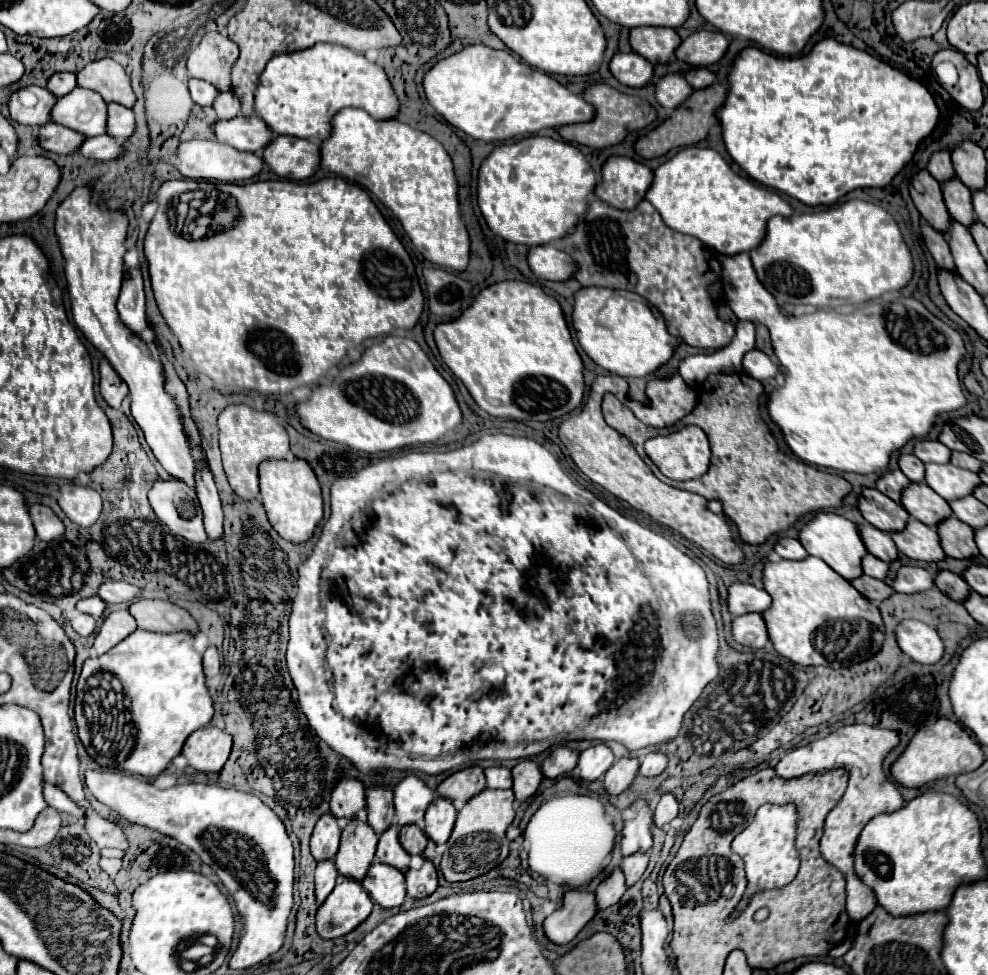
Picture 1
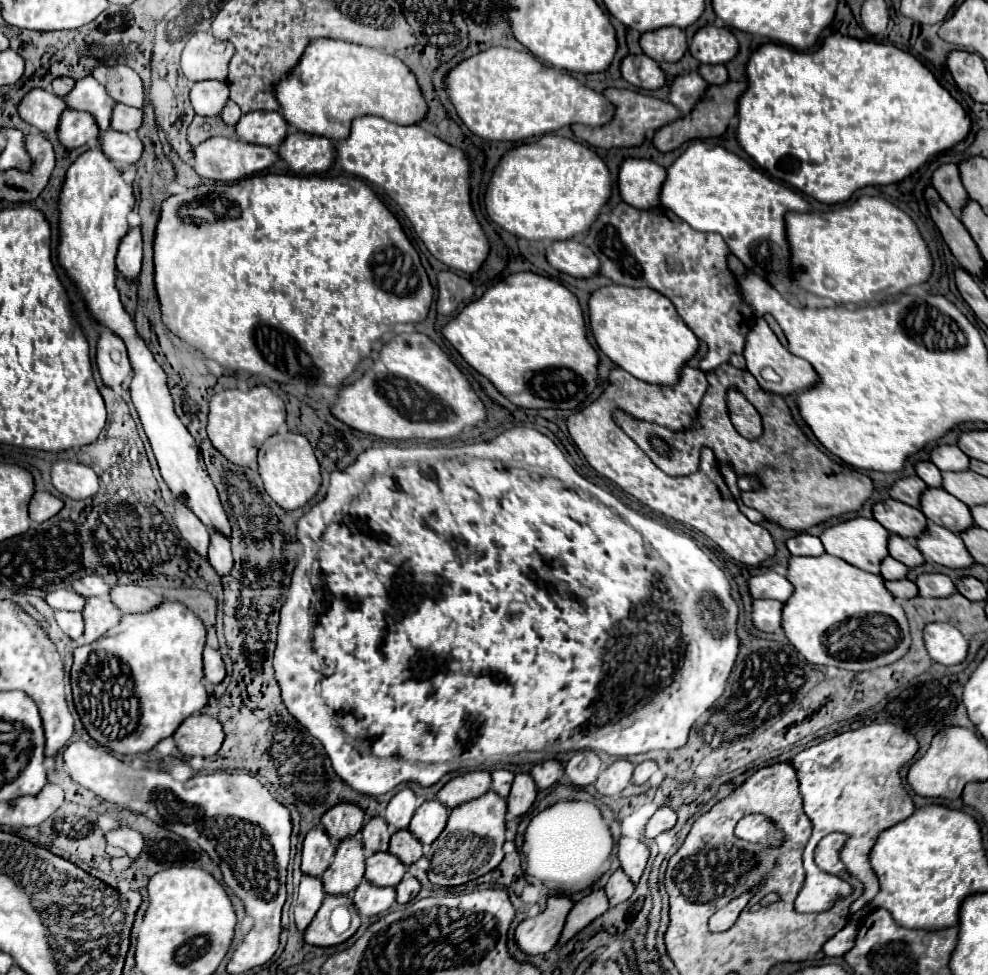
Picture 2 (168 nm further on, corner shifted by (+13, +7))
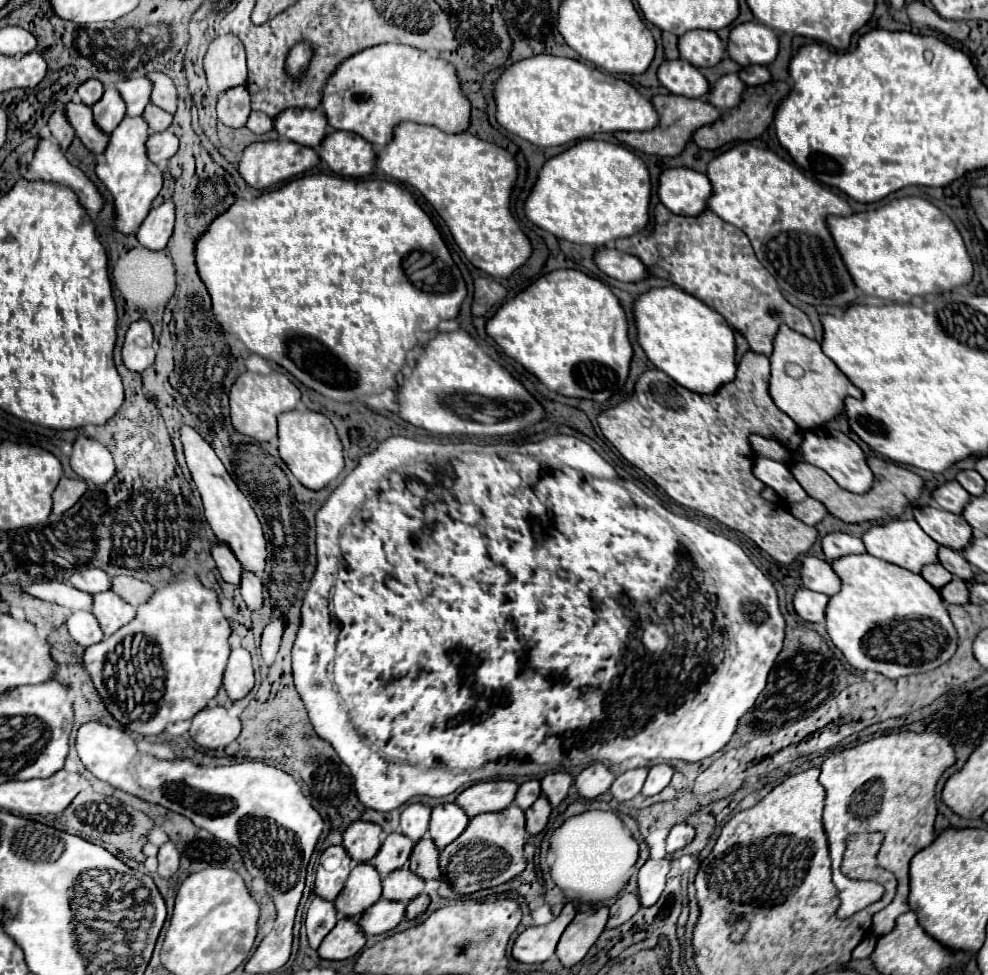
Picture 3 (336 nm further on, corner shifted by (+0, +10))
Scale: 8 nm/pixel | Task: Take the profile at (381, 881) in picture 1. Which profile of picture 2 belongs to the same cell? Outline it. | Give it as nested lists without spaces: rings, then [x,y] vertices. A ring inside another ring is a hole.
[[[364,881],[354,889],[352,903],[356,905],[358,913],[362,917],[380,915],[396,901],[396,889],[378,889],[378,885],[370,885],[370,881]]]

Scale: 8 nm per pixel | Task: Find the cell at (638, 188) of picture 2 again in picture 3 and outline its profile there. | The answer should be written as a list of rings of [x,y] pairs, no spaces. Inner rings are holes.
[[[671,168],[661,174],[659,198],[673,212],[681,216],[697,216],[707,210],[707,198],[711,196],[711,182],[705,174]]]

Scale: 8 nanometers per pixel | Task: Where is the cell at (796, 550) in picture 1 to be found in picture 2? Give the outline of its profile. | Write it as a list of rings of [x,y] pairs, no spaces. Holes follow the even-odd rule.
[[[798,533],[786,541],[786,547],[792,555],[822,555],[824,547],[818,537],[808,533]]]

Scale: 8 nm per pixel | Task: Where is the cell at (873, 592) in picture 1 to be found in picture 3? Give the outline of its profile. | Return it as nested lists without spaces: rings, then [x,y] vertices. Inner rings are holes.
[[[955,578],[947,586],[943,586],[939,592],[949,604],[969,604],[969,584],[961,578]]]

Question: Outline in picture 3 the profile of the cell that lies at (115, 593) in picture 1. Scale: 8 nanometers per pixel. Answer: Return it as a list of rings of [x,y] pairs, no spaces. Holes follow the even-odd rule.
[[[87,568],[87,570],[79,570],[71,576],[69,580],[75,588],[79,588],[81,592],[87,594],[97,594],[97,592],[105,592],[111,588],[111,580],[109,576],[99,570],[99,568]]]

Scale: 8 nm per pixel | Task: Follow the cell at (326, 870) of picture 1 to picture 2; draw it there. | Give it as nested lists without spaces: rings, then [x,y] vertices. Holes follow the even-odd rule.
[[[302,873],[300,879],[300,887],[298,887],[298,899],[296,899],[296,907],[294,907],[294,917],[296,917],[296,925],[300,931],[304,931],[312,917],[316,915],[316,911],[322,905],[326,891],[322,887],[320,877],[306,877],[306,873]]]

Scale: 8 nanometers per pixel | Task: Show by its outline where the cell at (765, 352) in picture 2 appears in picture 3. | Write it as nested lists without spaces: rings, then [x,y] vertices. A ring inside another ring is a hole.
[[[781,326],[777,338],[775,338],[775,350],[769,356],[771,358],[771,384],[769,392],[773,402],[779,410],[783,410],[793,422],[803,430],[815,430],[815,426],[823,426],[831,420],[835,420],[839,414],[845,412],[845,398],[863,398],[863,392],[853,386],[849,378],[827,358],[821,350],[821,344],[817,340],[811,340],[799,332],[793,332],[787,326]],[[785,364],[797,364],[803,368],[803,376],[791,378],[785,372]]]

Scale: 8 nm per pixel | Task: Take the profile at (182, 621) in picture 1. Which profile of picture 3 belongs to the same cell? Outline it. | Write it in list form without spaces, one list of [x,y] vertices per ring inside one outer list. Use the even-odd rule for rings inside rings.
[[[115,576],[115,578],[111,578],[111,590],[115,594],[119,594],[131,606],[145,604],[151,598],[151,594],[155,592],[155,588],[151,584],[141,582],[137,578],[131,578],[131,576]]]

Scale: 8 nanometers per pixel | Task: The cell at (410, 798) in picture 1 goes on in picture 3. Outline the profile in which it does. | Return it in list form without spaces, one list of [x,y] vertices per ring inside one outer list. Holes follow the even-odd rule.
[[[411,804],[401,812],[401,824],[399,832],[407,838],[411,838],[415,844],[427,834],[429,828],[429,814],[431,810],[423,804]]]

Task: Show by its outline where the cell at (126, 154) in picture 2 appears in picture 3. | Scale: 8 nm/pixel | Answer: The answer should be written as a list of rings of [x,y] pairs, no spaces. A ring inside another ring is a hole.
[[[167,130],[151,134],[147,140],[147,156],[155,164],[169,160],[171,156],[177,154],[177,150],[179,150],[179,138]]]

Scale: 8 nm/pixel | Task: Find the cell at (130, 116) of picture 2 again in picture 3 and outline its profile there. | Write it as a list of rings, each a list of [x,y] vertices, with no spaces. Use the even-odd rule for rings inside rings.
[[[149,104],[149,106],[145,108],[143,116],[145,116],[151,132],[163,132],[163,130],[167,130],[167,128],[171,126],[171,122],[173,122],[173,114],[167,114],[165,110],[159,110],[159,106],[155,106],[155,104]]]

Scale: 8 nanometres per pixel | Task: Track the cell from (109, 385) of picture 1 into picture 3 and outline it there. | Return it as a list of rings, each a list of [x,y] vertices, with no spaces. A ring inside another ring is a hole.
[[[137,320],[129,326],[123,344],[123,362],[133,372],[143,372],[155,360],[153,328],[147,320]]]

